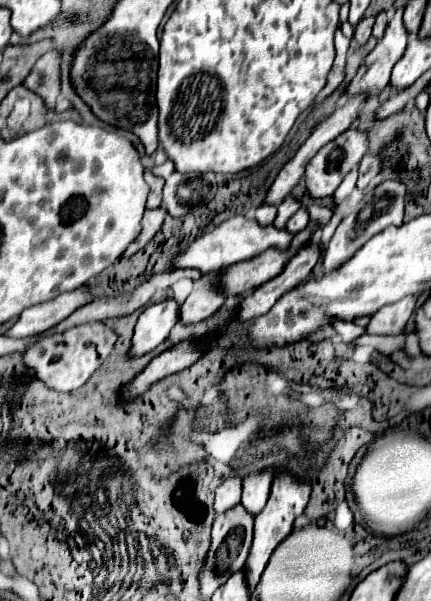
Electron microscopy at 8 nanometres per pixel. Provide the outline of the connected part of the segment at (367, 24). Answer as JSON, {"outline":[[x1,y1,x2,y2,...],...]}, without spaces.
{"outline":[[375,16,363,18,363,20,357,24,353,38,355,38,359,44,365,44,365,42,371,38,371,28,373,28,373,24,375,24]]}

